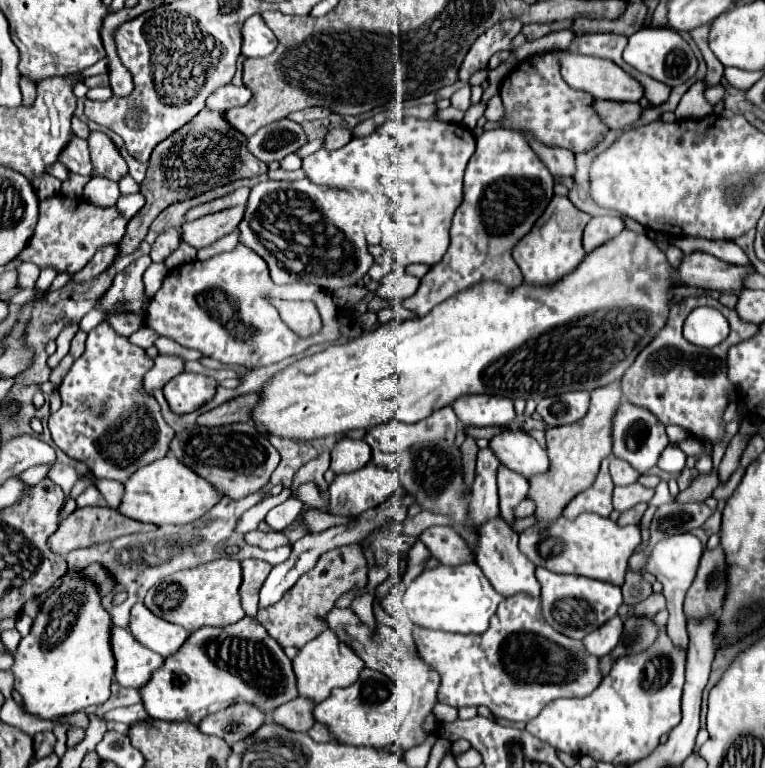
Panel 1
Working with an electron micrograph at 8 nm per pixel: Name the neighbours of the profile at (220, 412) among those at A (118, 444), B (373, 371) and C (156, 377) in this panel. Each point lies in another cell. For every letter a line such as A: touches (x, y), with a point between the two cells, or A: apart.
A: apart
B: touches (254, 406)
C: apart

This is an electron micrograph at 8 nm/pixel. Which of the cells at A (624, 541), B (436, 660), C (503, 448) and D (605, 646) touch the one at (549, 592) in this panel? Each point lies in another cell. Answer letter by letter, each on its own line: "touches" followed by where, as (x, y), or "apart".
A: touches (578, 575)
B: touches (552, 626)
C: apart
D: touches (599, 627)

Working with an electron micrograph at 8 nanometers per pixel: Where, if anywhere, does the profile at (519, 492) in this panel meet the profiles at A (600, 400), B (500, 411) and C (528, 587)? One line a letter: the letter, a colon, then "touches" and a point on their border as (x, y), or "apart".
A: touches (528, 487)
B: apart
C: touches (504, 520)

